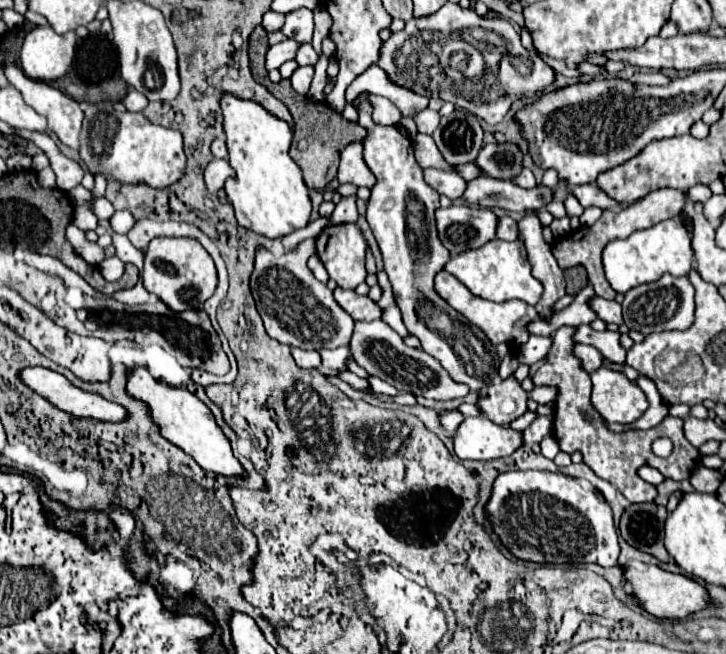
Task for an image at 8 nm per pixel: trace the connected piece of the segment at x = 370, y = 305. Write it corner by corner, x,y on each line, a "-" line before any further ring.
351,294
351,304
343,304
343,310
353,320
375,320
381,316
381,310
373,300
369,300
367,296
357,296
357,294

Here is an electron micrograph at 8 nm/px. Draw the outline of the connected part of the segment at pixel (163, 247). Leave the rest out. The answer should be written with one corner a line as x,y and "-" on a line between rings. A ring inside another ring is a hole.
153,238
145,252
145,270
141,278
143,286
151,294
157,294
175,312
185,308
201,308
203,302
213,296
217,286
217,270
211,256
197,240
189,238

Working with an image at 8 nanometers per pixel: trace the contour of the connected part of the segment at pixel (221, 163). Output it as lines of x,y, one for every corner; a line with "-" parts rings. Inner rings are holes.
221,158
211,160
209,166
203,172
203,180
205,180
205,186
207,186
209,194
215,194
217,190
221,190
225,180
233,174
235,174
235,170
231,168
231,164
227,160
221,160

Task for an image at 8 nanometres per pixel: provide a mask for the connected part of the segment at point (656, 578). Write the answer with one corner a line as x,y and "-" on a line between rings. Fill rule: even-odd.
625,566
623,576
625,576
625,582
633,586
635,602
655,618
683,620
709,606
709,594
705,586
683,574
673,574
673,572
661,570
659,566
645,566
645,568
643,566

